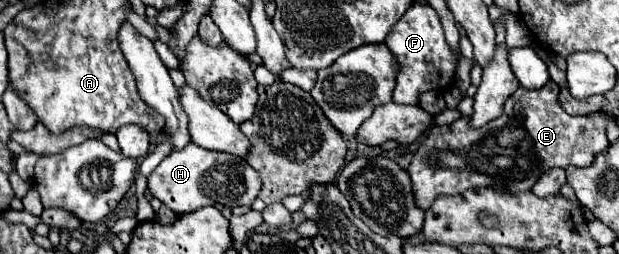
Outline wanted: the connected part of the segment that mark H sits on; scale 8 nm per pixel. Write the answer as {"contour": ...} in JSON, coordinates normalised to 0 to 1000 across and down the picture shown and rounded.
{"contour":[[[304,563],[300,587],[278,594],[271,618],[265,618],[265,634],[242,689],[239,744],[284,846],[294,846],[330,807],[342,807],[349,823],[407,807],[423,744],[423,705],[417,681],[410,681],[401,634],[391,634],[381,610],[336,594],[313,563]]]}

